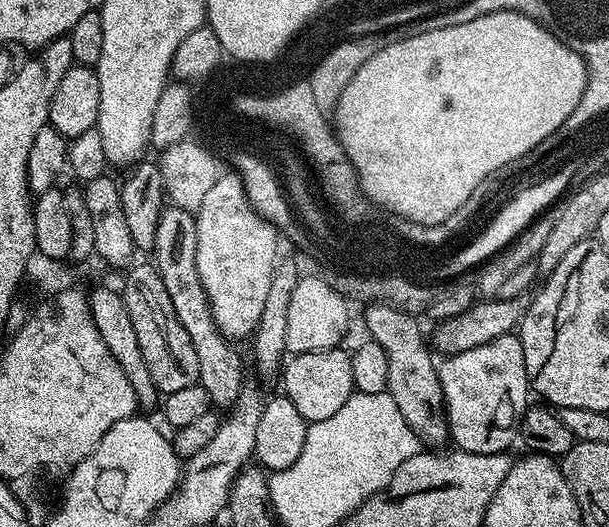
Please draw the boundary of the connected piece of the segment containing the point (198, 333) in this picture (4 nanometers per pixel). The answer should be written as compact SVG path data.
M164 207L158 220L153 262L162 276L178 320L189 333L189 338L193 342L193 352L197 352L198 383L208 393L212 407L229 408L243 390L245 381L243 362L239 359L238 352L231 347L234 345L220 333L212 318L207 293L201 284L200 276L197 275L196 252L195 214L179 207Z

